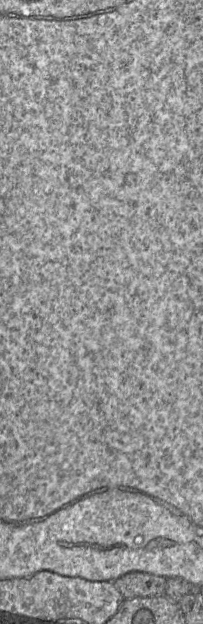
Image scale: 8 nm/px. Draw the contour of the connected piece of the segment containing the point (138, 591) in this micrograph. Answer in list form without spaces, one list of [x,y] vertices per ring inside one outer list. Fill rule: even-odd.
[[[130,572],[114,581],[124,599],[165,593],[166,578],[144,572]]]

